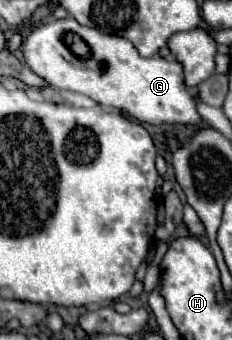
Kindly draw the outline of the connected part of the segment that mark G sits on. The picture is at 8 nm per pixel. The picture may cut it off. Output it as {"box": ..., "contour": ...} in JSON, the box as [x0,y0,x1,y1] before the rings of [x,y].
{"box":[23,17,201,125],"contour":[[[73,17],[39,25],[23,43],[23,57],[33,73],[49,85],[91,97],[99,105],[127,111],[139,123],[149,125],[201,125],[197,97],[185,87],[179,61],[141,57],[131,41],[81,27]]]}

